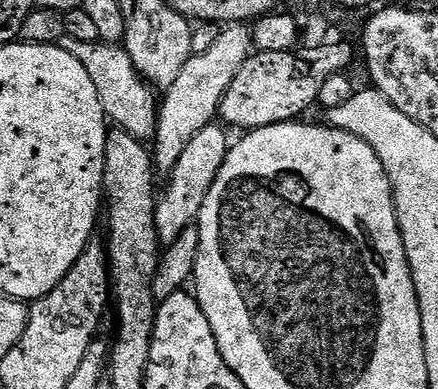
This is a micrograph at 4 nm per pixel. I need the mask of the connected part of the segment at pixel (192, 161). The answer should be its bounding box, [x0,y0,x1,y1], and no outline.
[156,124,229,245]

